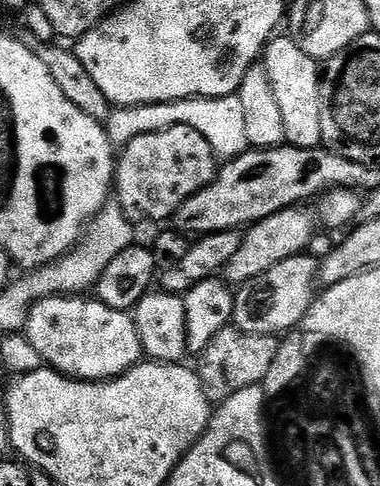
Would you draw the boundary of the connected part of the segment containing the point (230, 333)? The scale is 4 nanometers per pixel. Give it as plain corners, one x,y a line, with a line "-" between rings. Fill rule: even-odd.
235,324
222,328
199,359
198,373
209,402
219,404
234,396
234,392
242,392
242,388
261,385
266,372
270,372
270,364
274,364
274,356
278,356
279,347
279,341
271,334
242,332

